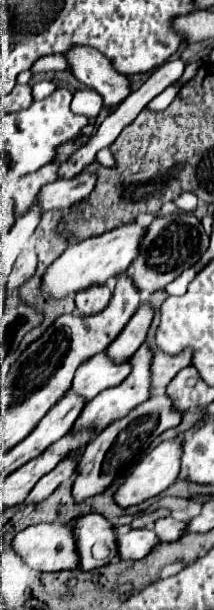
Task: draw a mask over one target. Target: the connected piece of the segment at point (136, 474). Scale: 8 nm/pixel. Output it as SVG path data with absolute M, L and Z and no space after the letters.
M186 434L176 436L174 440L162 442L160 446L156 446L152 452L148 452L138 464L136 468L126 476L126 480L120 484L120 488L114 492L114 502L120 508L130 508L130 506L138 506L154 496L158 496L160 492L164 492L176 478L180 472L180 446Z

